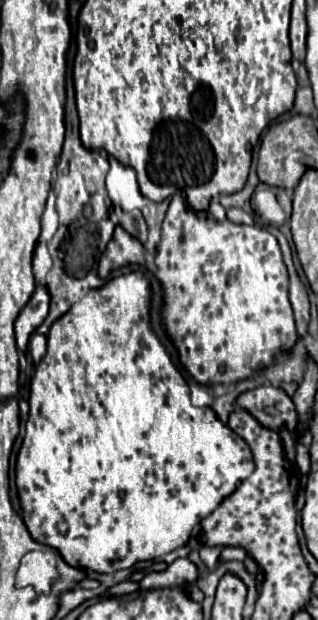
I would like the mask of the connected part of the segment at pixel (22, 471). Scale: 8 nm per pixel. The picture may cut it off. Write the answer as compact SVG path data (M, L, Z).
M139 270L117 276L105 286L91 290L85 300L79 300L75 306L71 306L71 310L51 326L47 334L47 354L43 356L31 378L29 406L31 410L27 434L17 458L17 490L23 506L25 526L33 540L55 548L69 566L81 568L85 572L117 572L123 568L131 568L139 560L153 560L173 552L179 546L185 546L191 538L193 526L199 524L201 518L211 514L219 506L219 502L255 470L247 442L237 436L227 424L223 424L213 408L195 408L191 404L185 378L151 328L151 282Z

